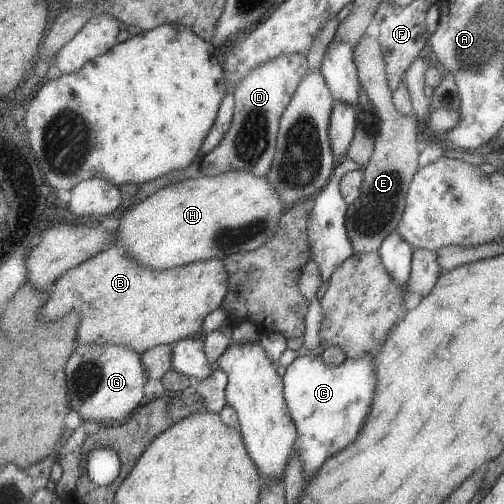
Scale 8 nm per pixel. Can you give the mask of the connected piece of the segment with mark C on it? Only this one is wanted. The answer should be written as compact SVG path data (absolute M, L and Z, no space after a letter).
M305 352L285 367L283 396L296 430L294 448L303 464L304 478L311 478L331 454L343 450L359 434L375 392L373 355L365 354L330 367L319 355Z

